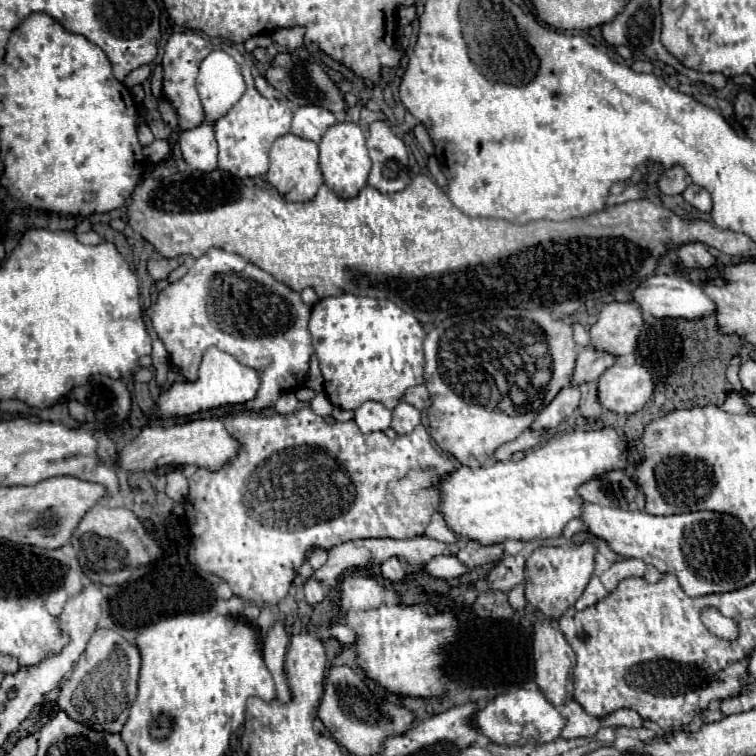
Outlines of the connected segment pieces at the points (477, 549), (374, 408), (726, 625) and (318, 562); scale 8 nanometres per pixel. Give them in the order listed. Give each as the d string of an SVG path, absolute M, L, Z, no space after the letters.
M468 541L464 549L458 551L458 559L462 563L466 563L468 567L480 567L480 565L488 565L494 563L496 559L500 559L500 555L504 553L504 545L502 543L494 543L494 545L478 545L476 541Z
M366 401L362 407L354 411L354 421L362 433L386 431L390 427L390 417L392 417L390 409L386 409L378 401Z
M706 609L706 611L702 613L702 621L704 621L704 625L706 625L714 635L718 635L718 637L722 637L722 639L734 639L734 637L738 637L738 627L736 627L736 623L734 623L732 619L728 619L728 617L720 615L716 609Z
M312 549L312 551L308 553L308 563L310 563L314 569L320 569L320 567L326 563L326 557L328 557L328 553L326 553L324 549Z

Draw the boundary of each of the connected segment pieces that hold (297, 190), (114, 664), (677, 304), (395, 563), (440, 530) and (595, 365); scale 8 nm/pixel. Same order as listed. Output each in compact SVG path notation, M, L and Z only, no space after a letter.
M282 135L274 141L270 151L270 169L264 179L282 193L288 201L310 201L322 185L322 171L318 167L318 144L296 135Z
M98 629L88 641L86 651L80 655L70 681L62 687L58 695L58 705L74 721L80 721L98 731L120 733L128 719L130 705L136 699L138 671L140 671L138 647L128 643L114 629Z
M652 275L648 277L636 291L634 301L640 305L644 313L650 313L654 317L682 317L688 321L702 319L706 315L716 315L716 305L710 297L706 297L700 283L680 277L680 275Z
M390 557L388 561L382 563L382 575L390 581L402 581L402 577L404 577L402 563L396 557Z
M436 507L434 515L432 515L432 519L430 519L430 525L426 527L426 537L438 539L438 541L444 541L444 543L462 541L462 537L458 537L458 535L446 525L446 519L444 519L444 513L440 511L440 507Z
M592 347L580 349L578 359L576 359L572 385L596 381L614 363L618 363L618 357L614 357L614 355L606 353L606 351L598 351L598 349L592 349Z

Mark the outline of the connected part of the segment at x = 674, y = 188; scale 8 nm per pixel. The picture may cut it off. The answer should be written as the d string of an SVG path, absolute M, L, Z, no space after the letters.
M676 165L676 167L672 167L672 169L668 169L668 171L662 173L662 179L658 181L658 189L660 189L664 195L678 195L678 193L682 193L690 183L692 183L690 175L688 175L680 165Z

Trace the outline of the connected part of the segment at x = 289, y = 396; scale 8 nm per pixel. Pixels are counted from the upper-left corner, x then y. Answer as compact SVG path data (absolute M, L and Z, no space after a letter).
M282 393L280 399L276 401L274 409L276 409L276 413L280 413L280 415L288 415L288 413L296 411L296 409L298 409L298 399L296 399L296 395L294 395L294 393Z

